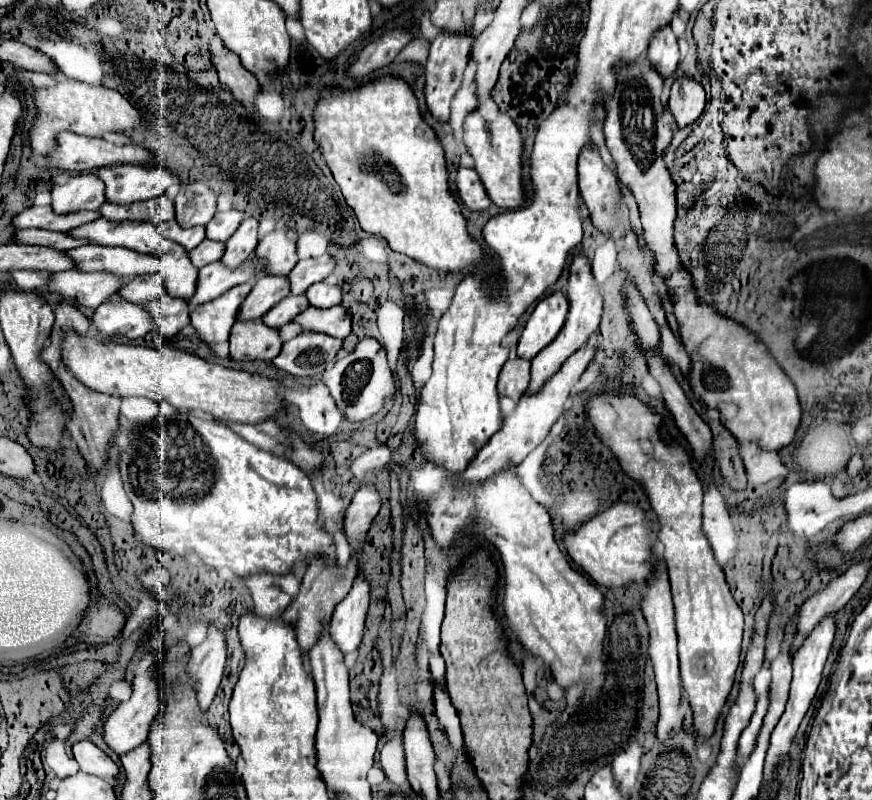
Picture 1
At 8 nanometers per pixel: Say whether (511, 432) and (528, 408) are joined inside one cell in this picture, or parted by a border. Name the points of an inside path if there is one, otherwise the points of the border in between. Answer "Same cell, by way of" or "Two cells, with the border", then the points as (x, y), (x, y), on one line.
Same cell, by way of (522, 422)

